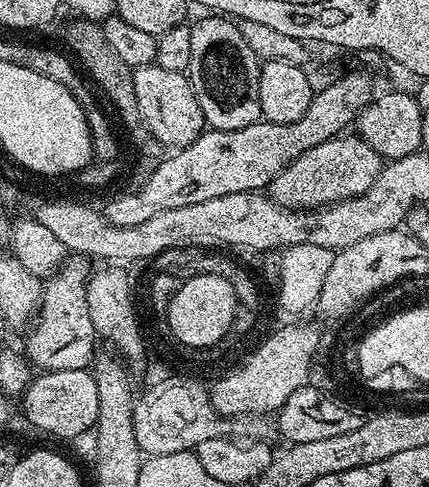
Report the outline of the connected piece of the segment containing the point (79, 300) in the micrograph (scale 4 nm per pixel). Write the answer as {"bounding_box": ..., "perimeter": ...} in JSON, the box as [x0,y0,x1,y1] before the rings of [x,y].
{"bounding_box":[25,256,97,373],"perimeter":[[[68,256],[46,282],[43,299],[39,302],[39,312],[35,314],[26,330],[28,333],[25,356],[36,370],[52,373],[87,369],[96,356],[97,334],[89,319],[87,302],[87,278],[91,276],[93,269],[87,265],[90,264],[86,257]]]}

